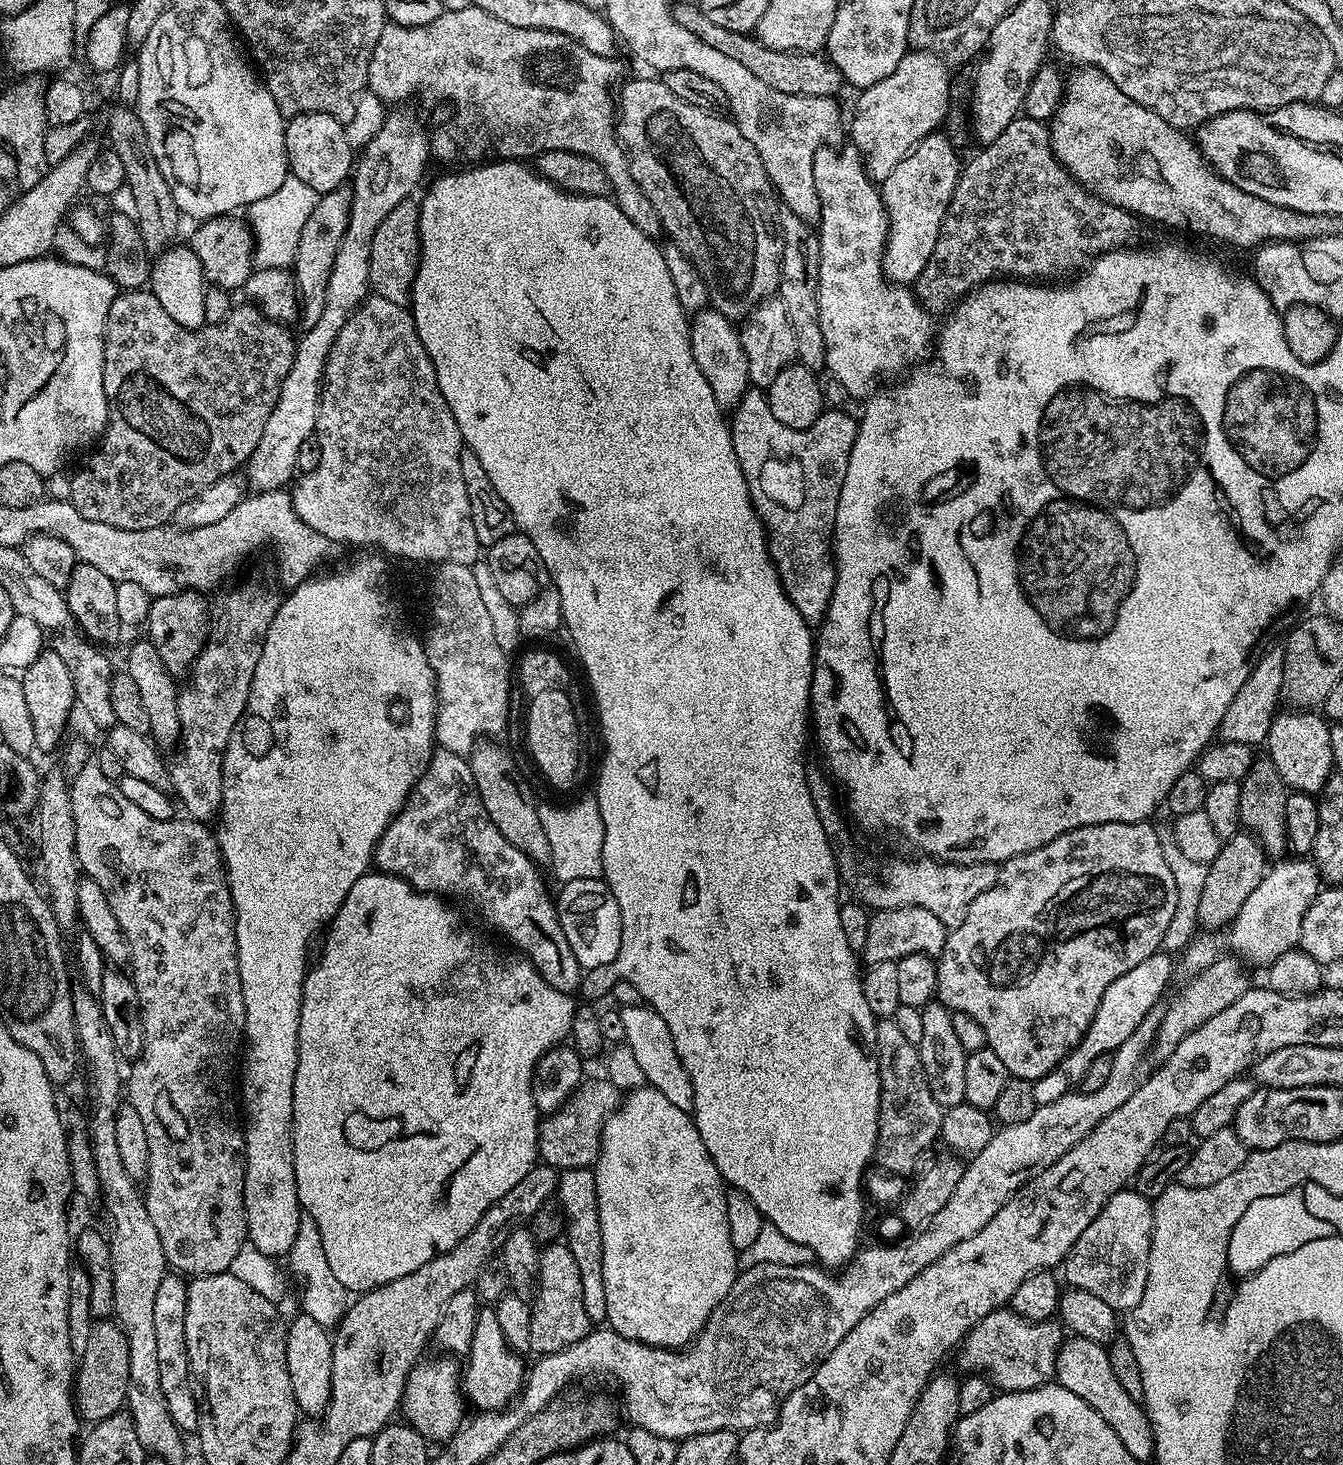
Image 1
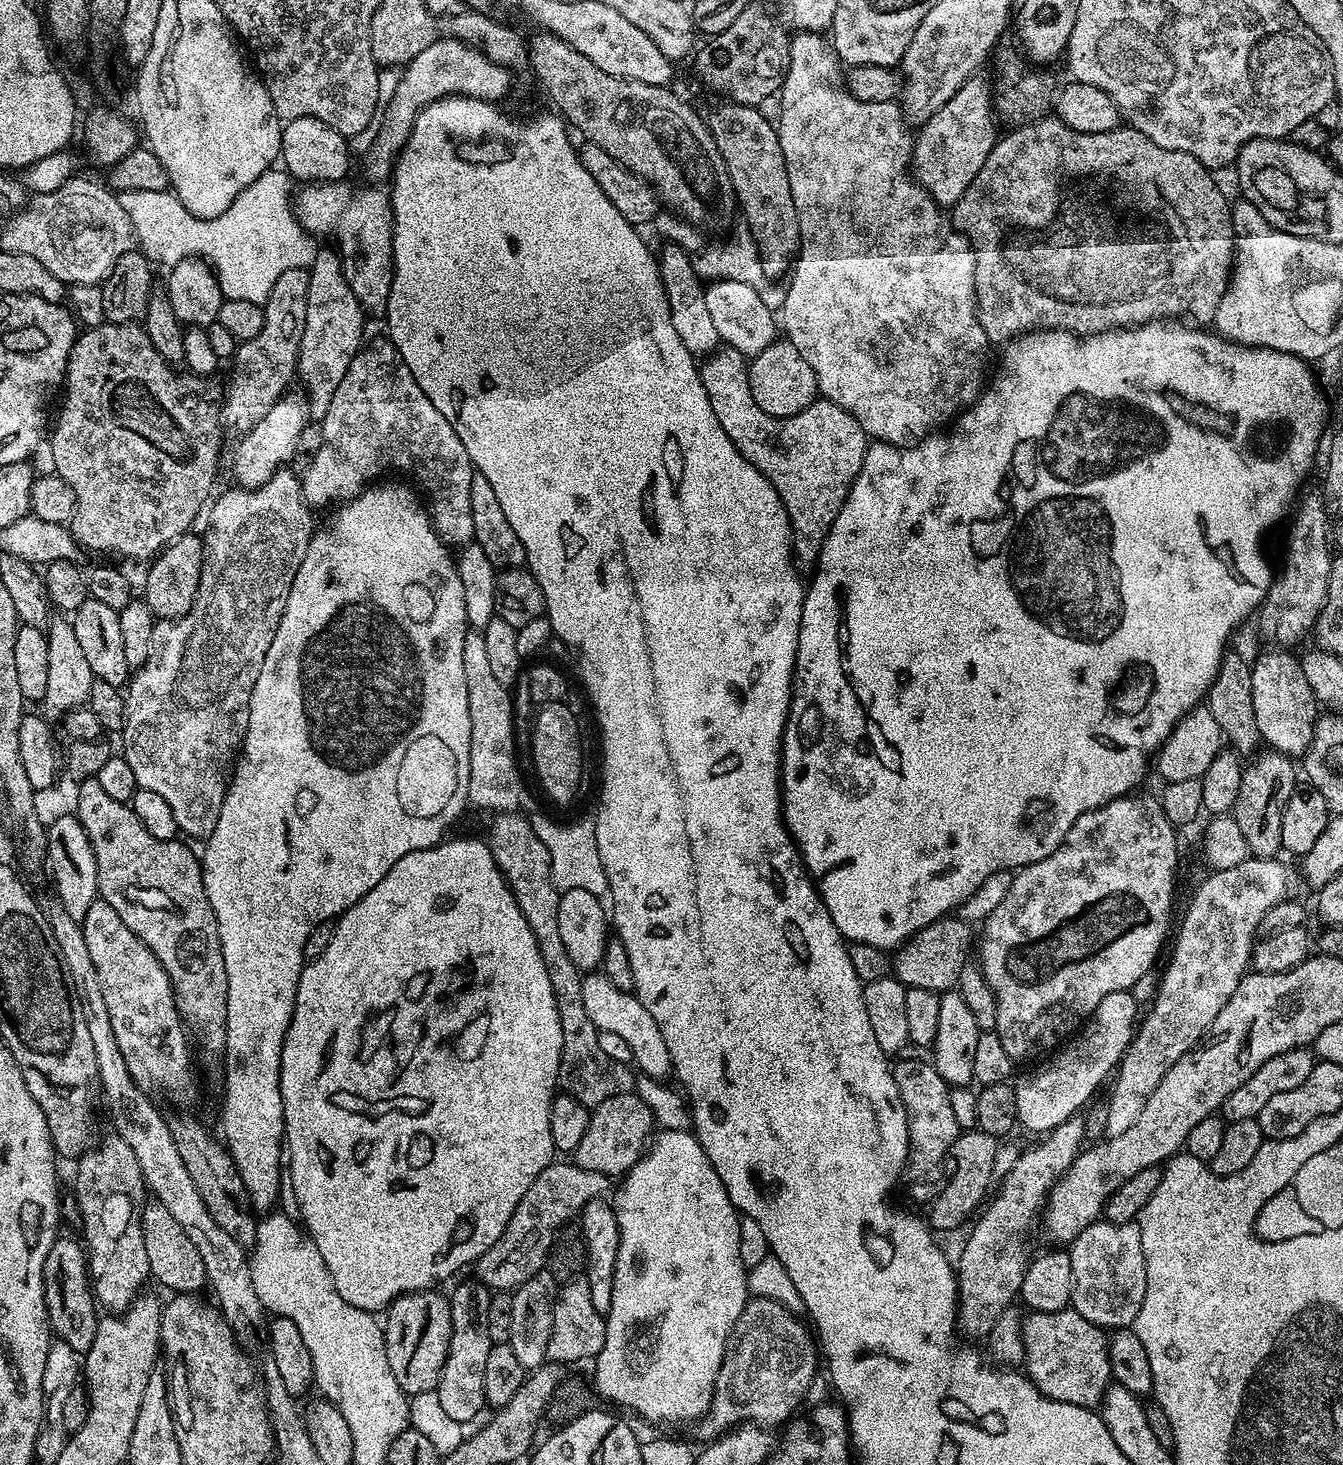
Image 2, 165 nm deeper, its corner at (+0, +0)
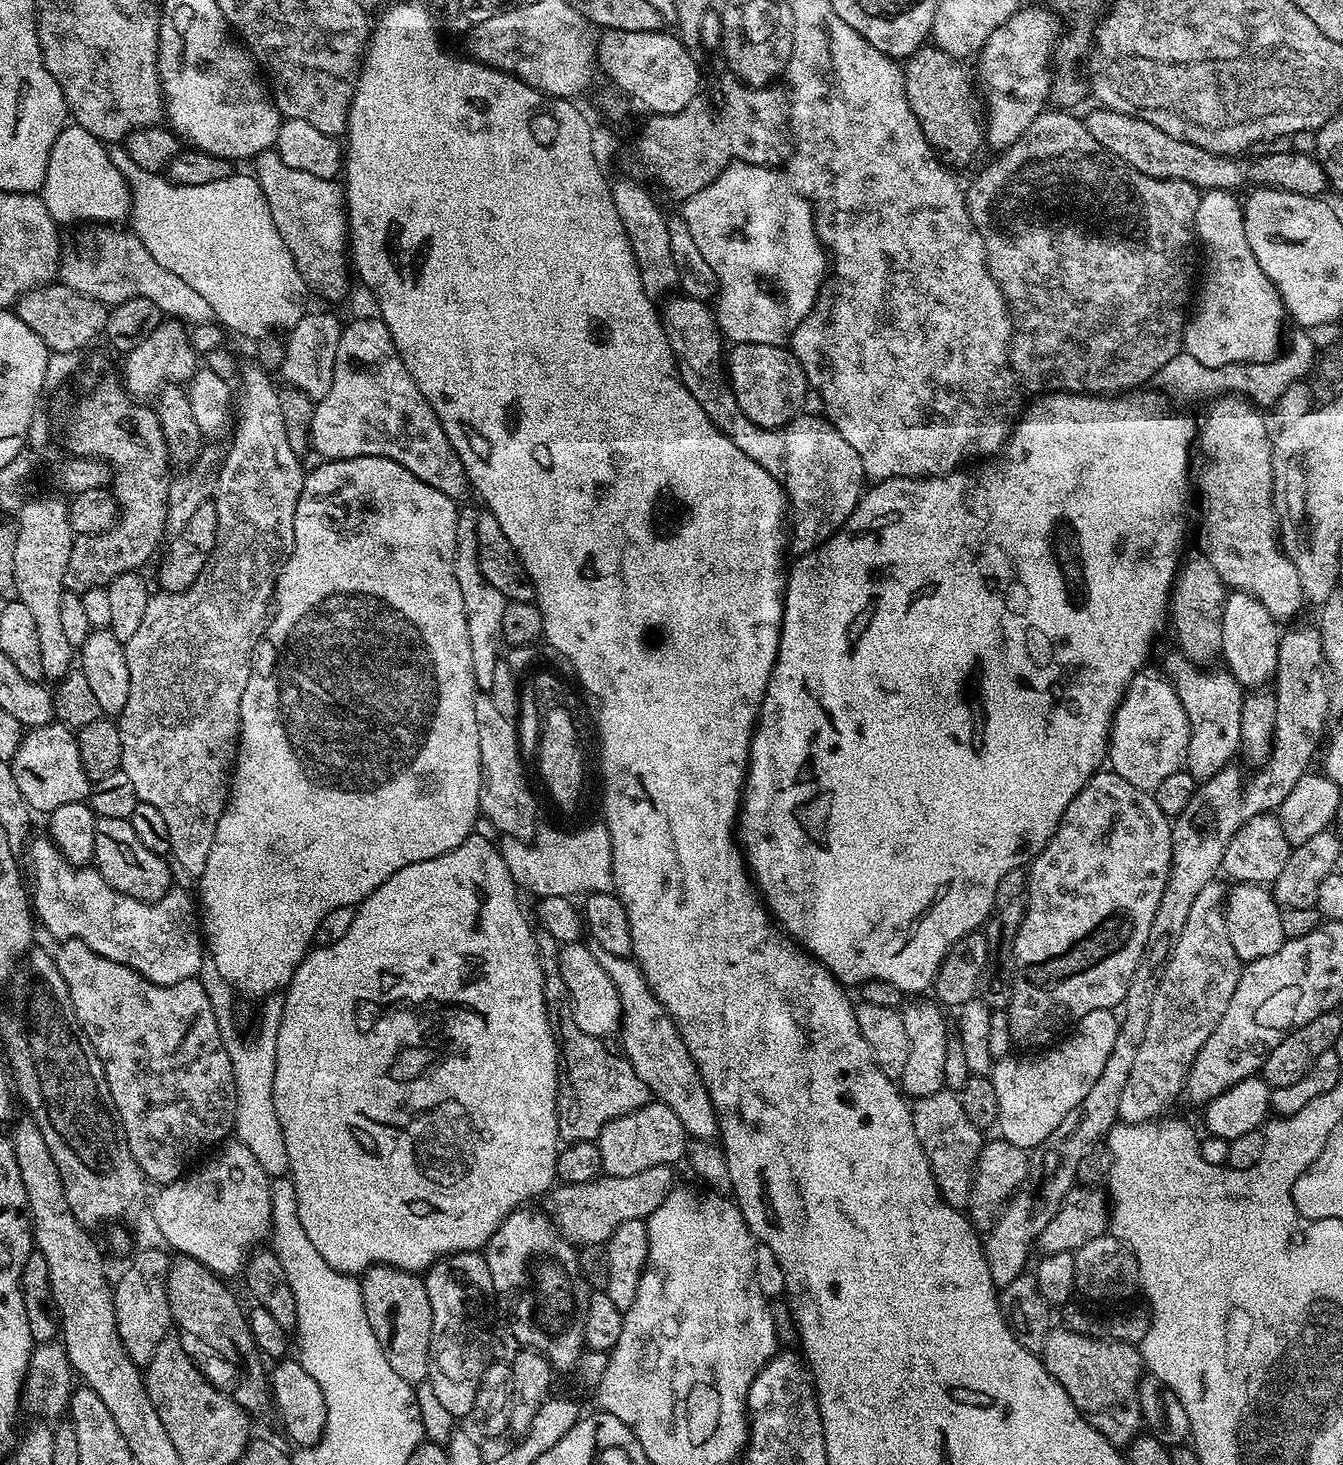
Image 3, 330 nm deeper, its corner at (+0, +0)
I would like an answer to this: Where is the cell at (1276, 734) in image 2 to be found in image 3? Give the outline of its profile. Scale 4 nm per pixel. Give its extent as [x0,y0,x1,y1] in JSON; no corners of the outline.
[1220,591,1282,690]

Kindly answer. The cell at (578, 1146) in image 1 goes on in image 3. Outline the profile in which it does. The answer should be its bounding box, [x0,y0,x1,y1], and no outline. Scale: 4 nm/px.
[598,1102,689,1176]

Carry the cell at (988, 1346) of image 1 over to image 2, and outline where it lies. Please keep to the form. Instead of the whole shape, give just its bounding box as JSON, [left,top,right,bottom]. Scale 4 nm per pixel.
[1022,1306,1113,1409]

